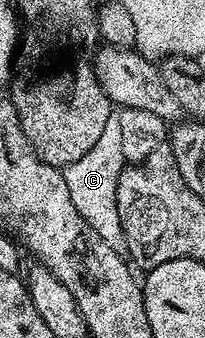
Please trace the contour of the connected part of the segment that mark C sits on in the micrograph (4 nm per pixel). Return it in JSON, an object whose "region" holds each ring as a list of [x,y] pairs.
{"region":[[[111,115],[100,139],[96,139],[96,147],[92,147],[92,151],[86,152],[81,159],[76,159],[76,163],[65,166],[60,173],[66,184],[66,193],[72,195],[72,207],[80,211],[80,219],[84,219],[84,223],[88,223],[88,227],[92,227],[92,231],[96,231],[96,235],[112,247],[112,251],[120,254],[126,253],[126,236],[122,226],[123,210],[120,205],[118,209],[118,180],[126,164],[120,123],[117,116]]]}

